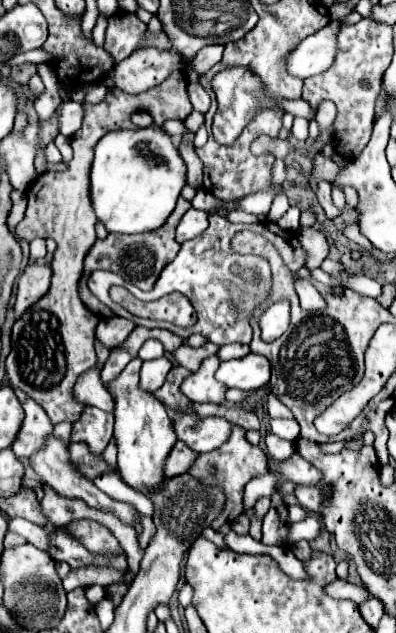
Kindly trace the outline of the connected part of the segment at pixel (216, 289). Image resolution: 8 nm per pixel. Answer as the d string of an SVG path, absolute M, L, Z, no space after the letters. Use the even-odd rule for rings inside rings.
M210 214L210 226L206 228L204 234L188 240L182 244L178 256L162 270L158 282L154 284L154 288L150 292L142 292L140 288L136 288L134 284L126 282L124 278L120 278L118 274L114 272L106 272L106 270L96 270L90 280L88 280L88 288L90 292L102 302L106 304L116 316L122 316L122 318L128 318L132 320L136 326L146 326L146 328L166 328L182 338L188 338L190 334L196 334L200 332L202 336L206 336L206 340L222 346L222 344L232 344L232 342L240 342L240 344L250 344L252 340L252 328L248 324L248 318L250 318L250 312L254 310L256 304L260 304L266 296L266 292L270 290L270 266L264 258L256 258L256 256L236 256L230 248L230 240L236 232L240 230L250 230L250 232L256 232L260 236L264 236L266 240L270 240L276 250L280 252L284 264L288 270L296 272L304 266L304 250L300 248L300 242L298 242L298 234L296 232L288 232L288 230L282 230L278 224L274 222L268 222L268 224L232 224L228 222L226 218L218 216L218 214ZM232 266L242 266L242 268L250 268L250 270L256 270L258 274L262 274L266 280L264 282L248 282L244 280L242 276L234 274L232 272ZM110 286L124 286L126 290L130 290L138 300L158 300L166 294L172 294L172 292L182 292L184 296L188 296L190 304L194 306L196 314L198 314L198 322L190 328L180 328L180 326L174 326L170 322L154 322L154 320L144 320L144 318L136 318L132 316L130 312L124 312L122 306L114 304L108 296L108 290Z

